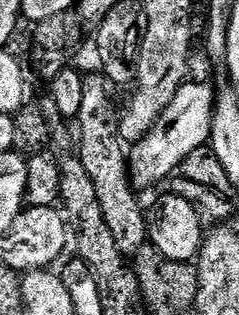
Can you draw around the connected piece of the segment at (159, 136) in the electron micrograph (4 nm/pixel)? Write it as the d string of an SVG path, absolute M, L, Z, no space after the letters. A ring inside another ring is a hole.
M187 81L175 93L174 99L160 116L160 122L129 152L129 172L133 186L140 191L165 179L169 180L186 156L211 140L213 111L216 109L216 89L206 83Z

